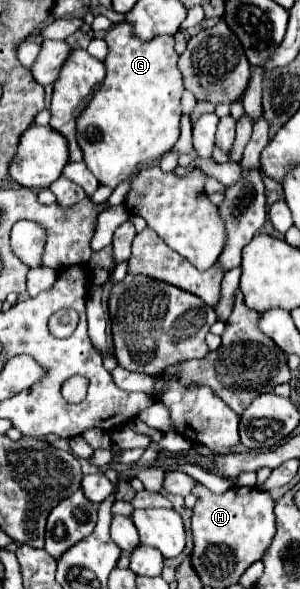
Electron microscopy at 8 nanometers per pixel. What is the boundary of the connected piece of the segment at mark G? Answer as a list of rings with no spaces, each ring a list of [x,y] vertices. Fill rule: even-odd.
[[[120,22],[106,32],[104,42],[108,44],[108,56],[104,60],[106,80],[102,82],[102,86],[96,90],[88,106],[78,116],[76,140],[84,152],[84,162],[88,170],[94,172],[100,184],[116,188],[122,180],[132,178],[132,170],[142,160],[154,160],[176,144],[180,136],[180,116],[182,116],[180,98],[184,92],[184,84],[176,66],[178,54],[174,52],[172,36],[160,36],[144,44],[132,36],[132,28],[126,22],[124,24]]]

